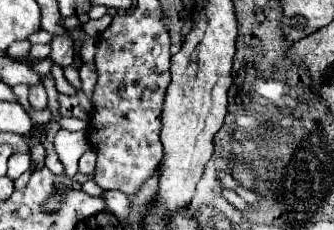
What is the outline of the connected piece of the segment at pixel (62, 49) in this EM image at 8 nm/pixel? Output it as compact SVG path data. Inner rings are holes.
M69 34L63 36L63 38L53 38L51 40L51 54L49 54L49 58L57 66L61 66L61 68L71 66L73 64L73 52L75 52L73 38Z

